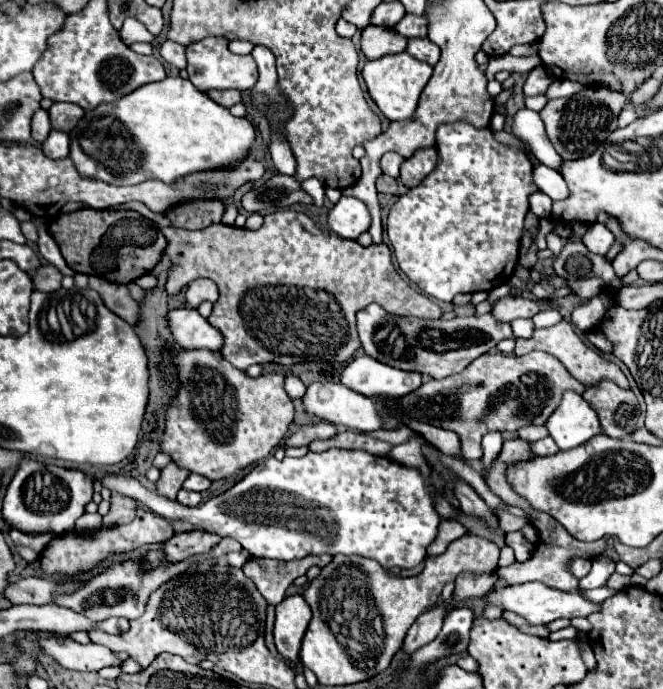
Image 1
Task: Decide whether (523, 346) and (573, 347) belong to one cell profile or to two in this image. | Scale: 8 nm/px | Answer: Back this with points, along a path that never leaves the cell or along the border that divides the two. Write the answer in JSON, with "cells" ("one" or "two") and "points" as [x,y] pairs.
{"cells":"one","points":[[550,341]]}

